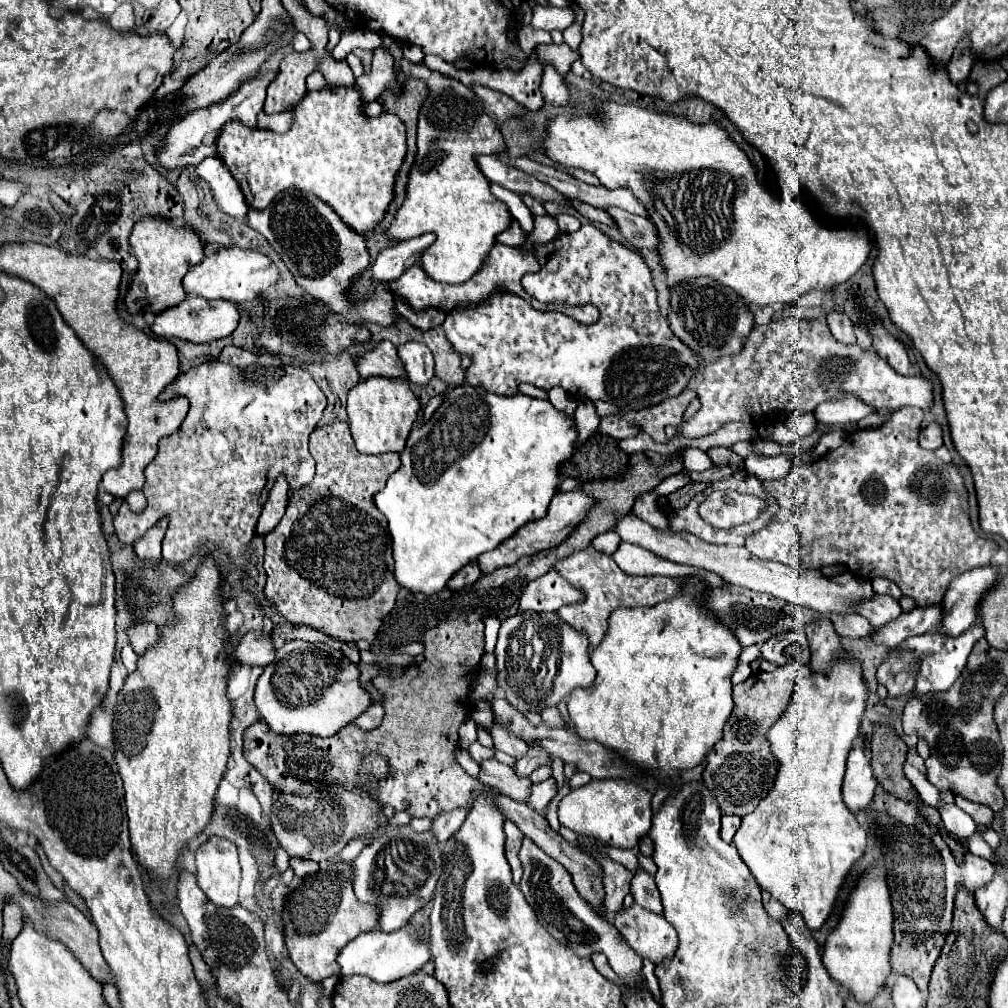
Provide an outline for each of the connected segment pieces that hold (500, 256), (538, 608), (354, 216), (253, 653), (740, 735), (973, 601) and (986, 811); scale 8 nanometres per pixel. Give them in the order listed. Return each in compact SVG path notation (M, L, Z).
M537 216L535 218L535 228L533 232L527 236L527 242L519 248L509 248L509 246L503 246L503 244L495 244L493 250L489 252L489 256L485 258L481 270L477 272L477 276L469 278L469 282L463 282L463 284L457 284L457 286L451 286L451 284L439 284L435 280L431 280L423 270L421 266L411 266L411 270L407 270L399 280L395 282L389 282L389 290L407 300L415 310L425 310L425 308L437 308L437 310L443 310L443 312L451 312L453 308L457 306L473 306L475 302L481 302L485 296L489 296L493 290L497 288L503 288L503 290L513 290L513 294L525 298L533 308L537 310L555 310L555 312L565 312L569 314L571 318L575 318L577 322L583 322L583 324L593 324L597 322L599 318L599 310L593 306L593 304L583 304L583 306L567 306L567 304L541 304L539 300L535 300L533 296L529 296L525 292L525 288L521 286L521 278L527 274L527 272L539 272L539 264L537 260L533 258L533 246L539 244L539 242L549 242L551 238L555 238L559 234L559 226L555 222L555 218L551 216Z
M549 572L525 588L521 596L521 610L533 612L557 612L565 604L581 602L583 592L573 588L565 578L555 572Z
M323 88L321 92L309 92L293 110L295 122L293 128L279 136L271 130L245 128L239 122L229 122L221 130L221 138L217 140L219 158L225 162L237 184L241 186L245 200L251 208L263 210L267 204L287 188L299 188L301 192L315 194L349 224L355 232L365 234L373 230L373 226L383 218L389 202L393 200L393 182L395 174L401 168L405 158L405 126L393 114L381 114L379 118L367 120L363 116L361 96L355 88Z
M247 632L237 648L235 648L235 662L241 666L267 666L273 662L275 646L269 636L263 632Z
M791 662L775 672L755 672L745 682L733 686L735 708L723 728L723 738L713 746L707 756L707 766L703 770L703 784L713 790L721 806L721 814L733 814L743 818L757 808L757 802L769 794L777 776L777 758L769 750L767 730L781 718L793 690L801 678L811 676L811 670L805 664Z
M995 566L975 568L957 576L941 600L941 626L939 634L959 636L977 620L979 598L999 580Z
M955 796L955 804L957 804L963 812L967 812L967 814L975 820L975 824L985 824L985 826L991 826L991 822L993 822L993 810L991 810L989 806L969 802L969 800L961 798L961 796Z

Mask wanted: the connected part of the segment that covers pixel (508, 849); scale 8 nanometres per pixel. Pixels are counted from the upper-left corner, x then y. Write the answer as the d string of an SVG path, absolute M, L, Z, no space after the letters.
M505 822L505 834L507 834L507 840L505 840L505 856L507 856L507 862L511 866L511 872L513 872L513 882L519 882L521 880L521 862L517 858L517 850L521 846L521 838L523 834L519 832L517 826L513 826L513 822Z

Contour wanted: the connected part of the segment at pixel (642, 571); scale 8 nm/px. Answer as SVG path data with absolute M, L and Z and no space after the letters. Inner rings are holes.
M621 542L619 548L617 548L617 552L611 554L611 558L627 574L697 578L701 582L707 582L713 588L725 584L725 580L721 576L713 574L713 572L697 570L693 566L685 566L685 564L677 564L677 562L669 562L669 560L665 560L661 556L653 556L649 550L645 550L641 546L635 546L635 544L629 544L629 542Z

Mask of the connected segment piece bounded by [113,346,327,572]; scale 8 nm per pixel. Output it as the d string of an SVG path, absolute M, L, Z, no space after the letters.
M225 346L217 358L211 358L197 368L187 370L185 374L179 374L177 380L159 394L159 402L175 396L185 396L191 402L189 414L175 434L159 442L159 454L145 470L145 510L135 514L131 512L129 504L121 504L113 522L115 534L125 546L133 546L159 520L169 518L167 536L163 540L163 562L169 566L179 566L211 544L227 556L233 568L247 572L249 542L255 536L261 508L275 478L285 474L291 490L313 480L315 462L307 450L307 442L309 434L321 420L327 400L309 372L279 356L255 354L235 346Z

